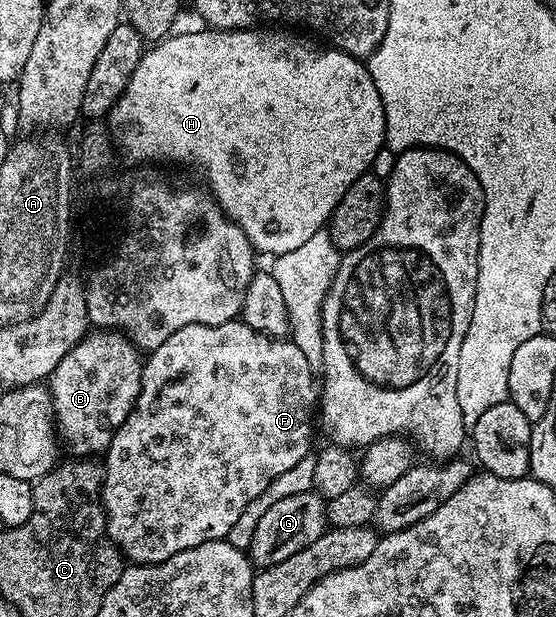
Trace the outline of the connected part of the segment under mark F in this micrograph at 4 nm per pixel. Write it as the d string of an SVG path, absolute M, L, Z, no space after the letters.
M242 321L221 325L185 325L177 329L160 347L146 356L141 377L141 389L135 407L115 430L105 452L103 472L103 512L107 515L107 535L132 564L160 563L178 551L193 549L214 539L226 540L227 534L245 509L258 495L271 487L275 477L293 469L311 451L311 422L317 419L317 375L311 371L305 356L287 337L266 335Z

